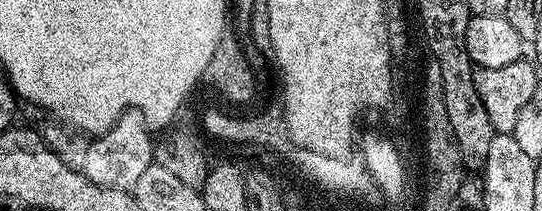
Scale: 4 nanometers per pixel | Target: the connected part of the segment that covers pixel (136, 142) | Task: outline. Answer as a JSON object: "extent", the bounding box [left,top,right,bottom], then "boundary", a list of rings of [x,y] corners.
{"extent":[81,107,155,191],"boundary":[[[128,107],[107,130],[88,140],[87,158],[83,160],[81,171],[95,185],[103,185],[111,189],[132,191],[135,181],[155,162],[153,148],[154,136],[143,113],[134,107]]]}

